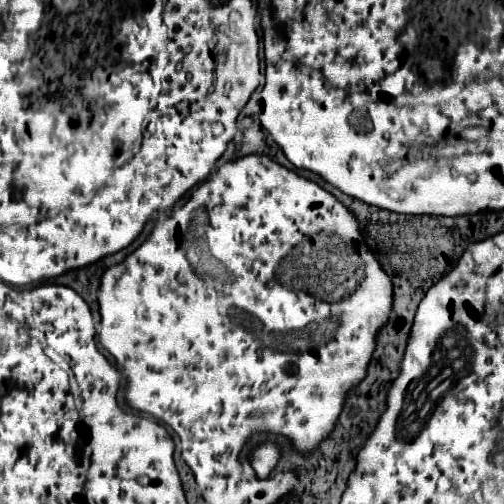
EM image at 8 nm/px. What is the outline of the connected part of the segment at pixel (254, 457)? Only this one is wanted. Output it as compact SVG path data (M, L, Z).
M263 443L251 453L251 465L257 475L269 475L279 461L279 449L273 443Z

